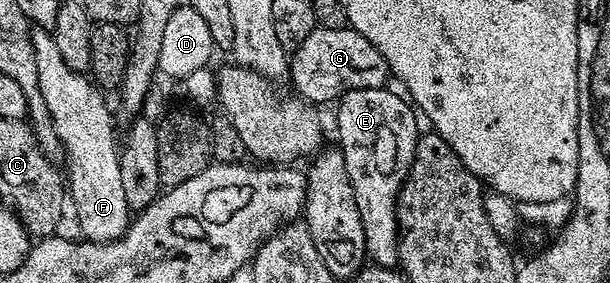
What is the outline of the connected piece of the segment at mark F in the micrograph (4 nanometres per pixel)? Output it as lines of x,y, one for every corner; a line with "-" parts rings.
33,32
32,42
38,63
40,90
66,157
68,153
70,201
76,204
79,236
90,241
117,241
128,229
130,210
126,203
126,191
122,191
116,129
112,126
112,113
104,102
105,94
85,74
76,73
66,65
66,59
62,59
62,51
58,51
56,38
51,32

